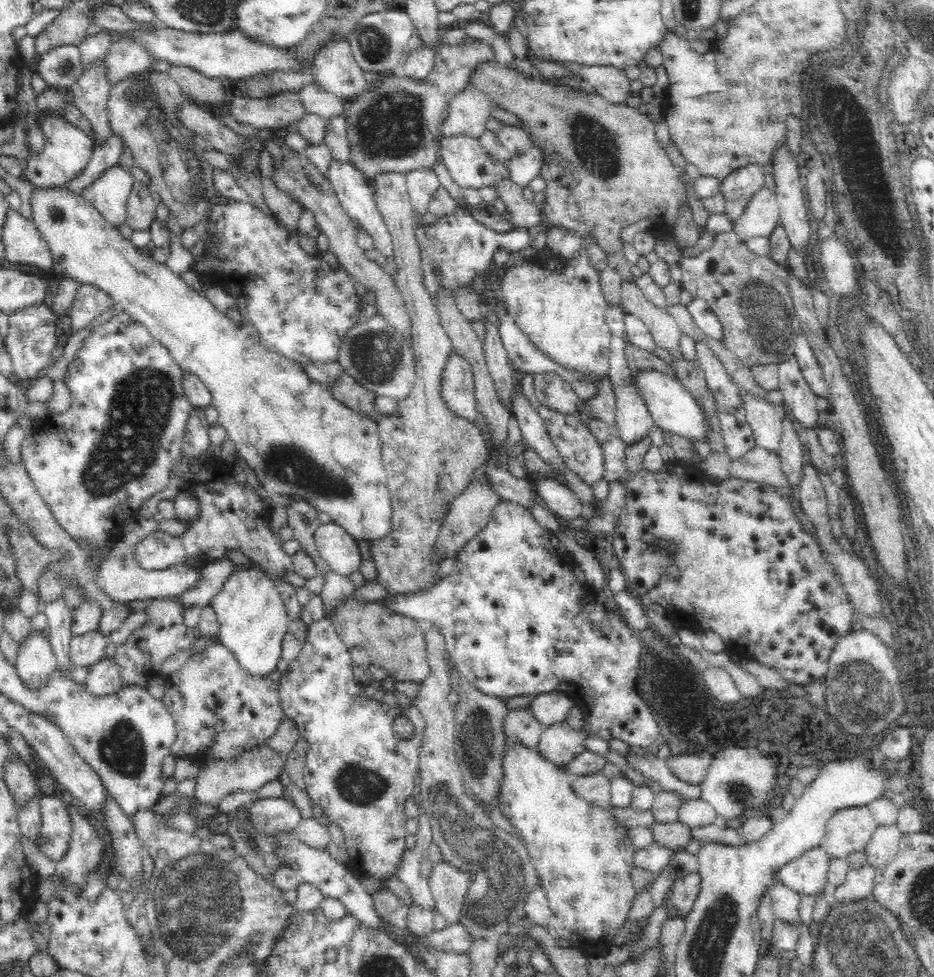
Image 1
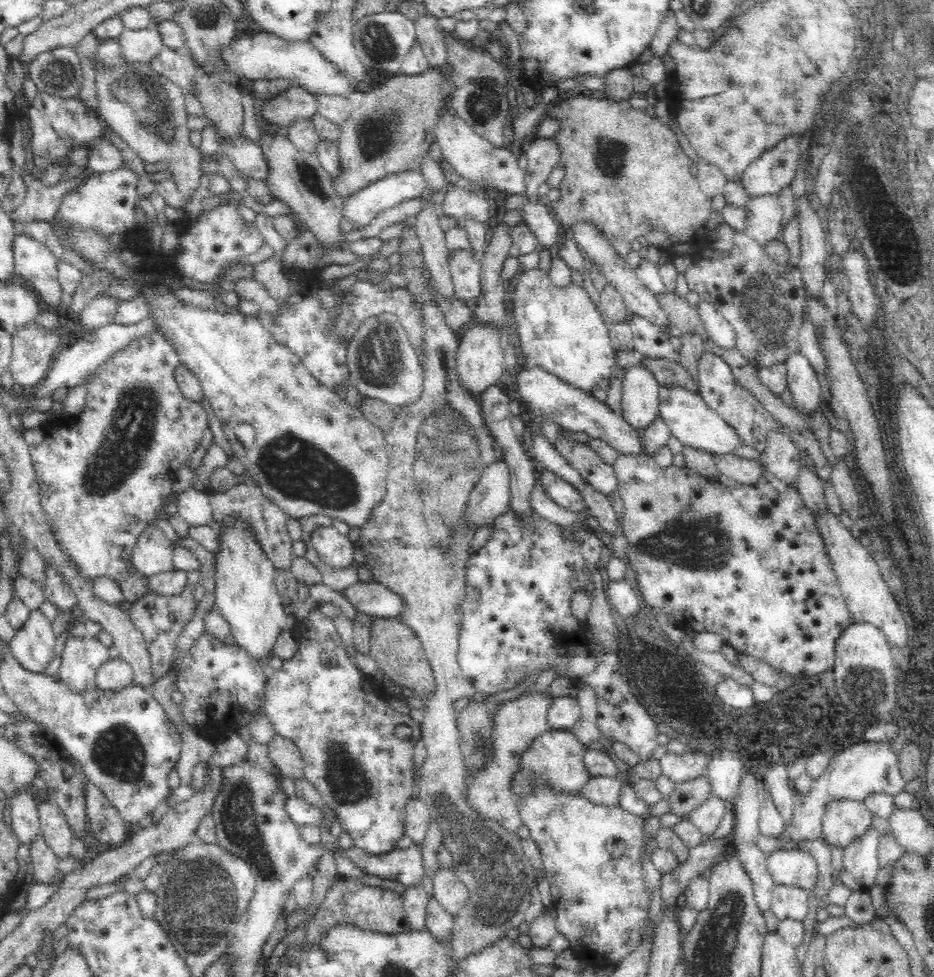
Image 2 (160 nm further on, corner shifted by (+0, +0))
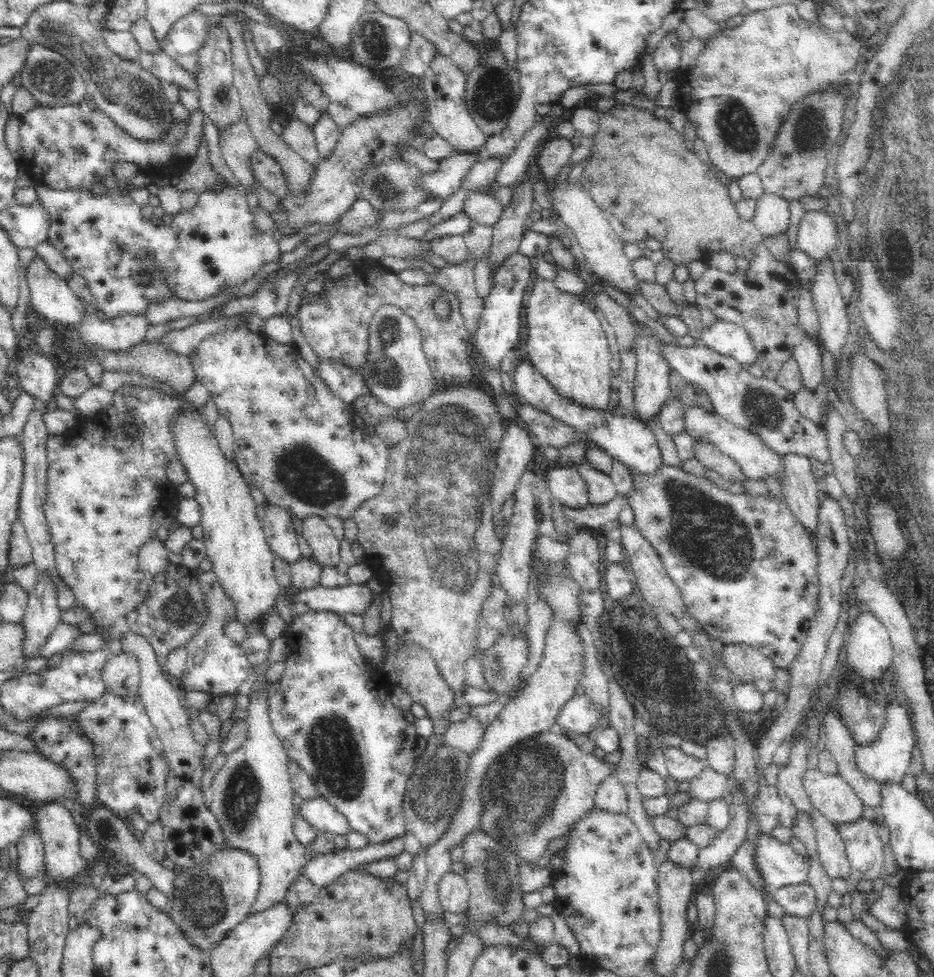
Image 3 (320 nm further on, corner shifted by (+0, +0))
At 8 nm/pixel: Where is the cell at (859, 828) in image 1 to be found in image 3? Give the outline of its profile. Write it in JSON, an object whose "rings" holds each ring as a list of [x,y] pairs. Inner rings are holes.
{"rings":[[[818,769],[807,770],[810,800],[830,824],[844,826],[862,818],[864,803],[839,774],[825,775]]]}

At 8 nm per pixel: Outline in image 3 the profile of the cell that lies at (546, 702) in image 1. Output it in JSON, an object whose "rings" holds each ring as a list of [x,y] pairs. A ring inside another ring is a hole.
{"rings":[[[575,694],[562,705],[555,723],[568,732],[590,735],[598,717],[599,708],[596,708],[590,699],[584,694]]]}

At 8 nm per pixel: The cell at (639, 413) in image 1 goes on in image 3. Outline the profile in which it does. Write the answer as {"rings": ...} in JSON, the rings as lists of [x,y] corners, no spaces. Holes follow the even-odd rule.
{"rings":[[[638,331],[637,365],[634,371],[632,389],[632,404],[637,418],[645,423],[654,419],[664,403],[670,398],[669,394],[669,364],[663,360],[657,351],[657,340],[653,336],[644,336]]]}

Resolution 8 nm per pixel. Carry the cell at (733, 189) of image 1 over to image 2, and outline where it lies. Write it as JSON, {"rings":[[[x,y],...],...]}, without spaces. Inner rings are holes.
{"rings":[[[788,137],[781,140],[746,168],[738,183],[744,189],[747,198],[777,195],[780,190],[789,186],[796,172],[796,162],[802,156],[800,139]]]}

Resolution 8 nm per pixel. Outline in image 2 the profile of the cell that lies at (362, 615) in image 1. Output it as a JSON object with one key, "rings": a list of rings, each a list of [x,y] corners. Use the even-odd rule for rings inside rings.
{"rings":[[[372,617],[370,624],[370,652],[376,664],[385,672],[385,676],[396,684],[413,690],[422,699],[434,688],[431,664],[427,659],[419,637],[400,617]]]}

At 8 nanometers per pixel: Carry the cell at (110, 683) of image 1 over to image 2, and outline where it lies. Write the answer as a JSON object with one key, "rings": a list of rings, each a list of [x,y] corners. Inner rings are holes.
{"rings":[[[119,657],[106,660],[98,667],[95,674],[96,688],[104,691],[122,690],[126,686],[132,685],[133,682],[131,666]]]}

